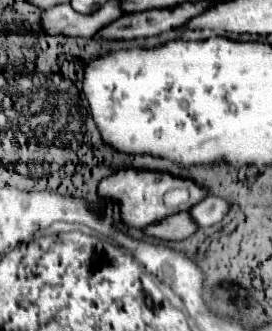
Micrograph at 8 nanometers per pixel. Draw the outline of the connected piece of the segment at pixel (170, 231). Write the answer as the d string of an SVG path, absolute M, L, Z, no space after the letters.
M177 212L173 216L167 216L161 222L155 222L151 226L147 226L145 230L149 236L165 240L165 242L177 242L177 240L185 240L191 234L197 232L197 224L191 218L189 212Z

